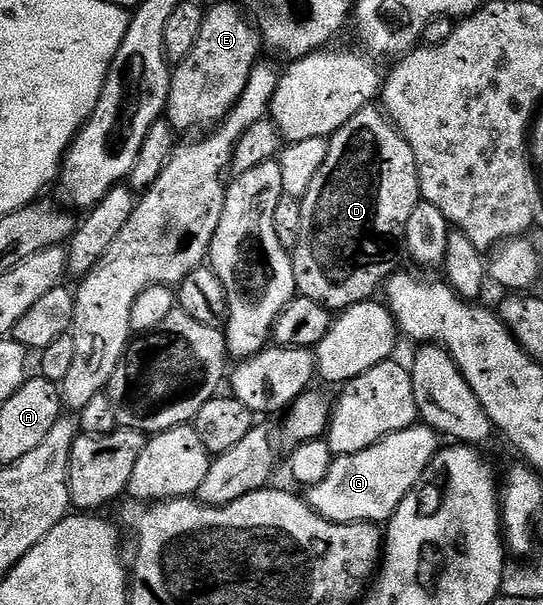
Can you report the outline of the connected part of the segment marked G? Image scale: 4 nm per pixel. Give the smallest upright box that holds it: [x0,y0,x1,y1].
[305,423,440,525]

